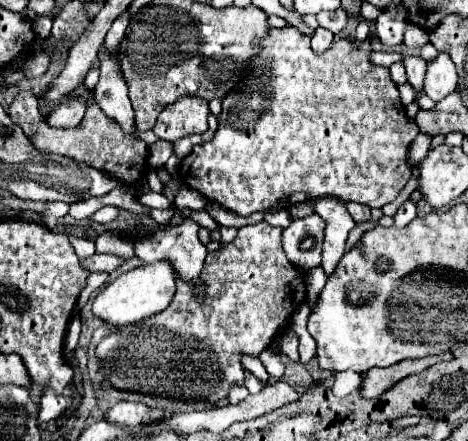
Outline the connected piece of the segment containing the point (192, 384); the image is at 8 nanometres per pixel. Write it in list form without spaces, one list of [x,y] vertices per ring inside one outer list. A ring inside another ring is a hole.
[[[267,222],[239,228],[233,242],[223,244],[221,250],[207,256],[201,278],[209,286],[205,304],[193,298],[189,284],[177,280],[177,292],[165,312],[149,316],[133,326],[123,326],[117,334],[103,340],[99,350],[103,350],[105,374],[115,388],[215,404],[227,396],[231,384],[243,384],[245,370],[239,362],[239,354],[257,356],[265,350],[277,330],[289,322],[297,306],[293,304],[293,296],[285,296],[285,280],[293,278],[293,264],[281,248],[281,228],[273,228]]]

